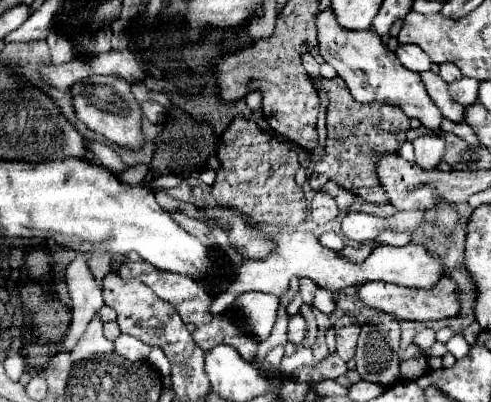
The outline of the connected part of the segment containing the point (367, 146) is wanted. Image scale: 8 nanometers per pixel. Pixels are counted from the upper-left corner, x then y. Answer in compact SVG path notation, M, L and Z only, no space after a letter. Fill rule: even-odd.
M318 77L314 79L314 85L318 91L324 91L328 97L328 113L326 113L328 139L326 139L324 159L320 159L310 173L312 189L318 191L322 183L336 181L340 187L364 197L366 201L386 203L384 191L374 171L374 155L386 151L396 153L400 149L400 143L406 141L406 131L410 129L410 117L406 117L402 109L386 103L354 101L346 83L342 83L340 77L334 79Z

